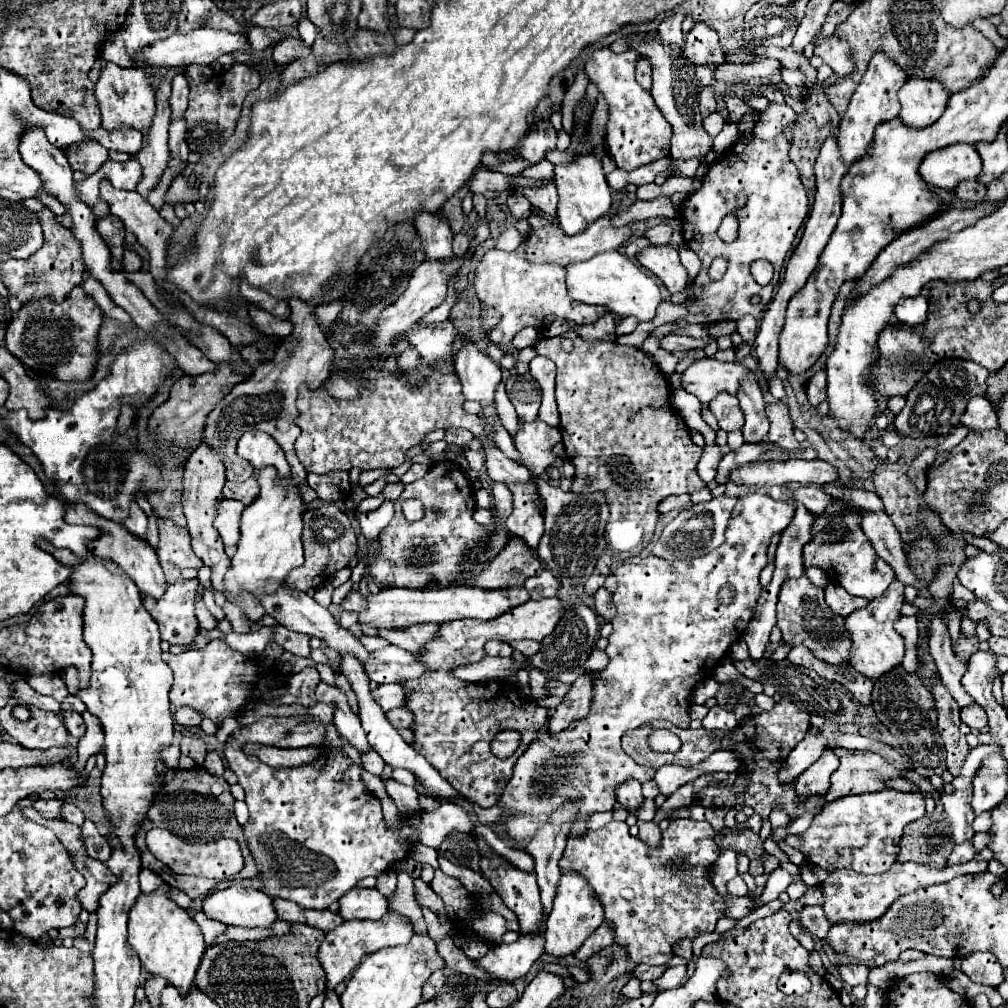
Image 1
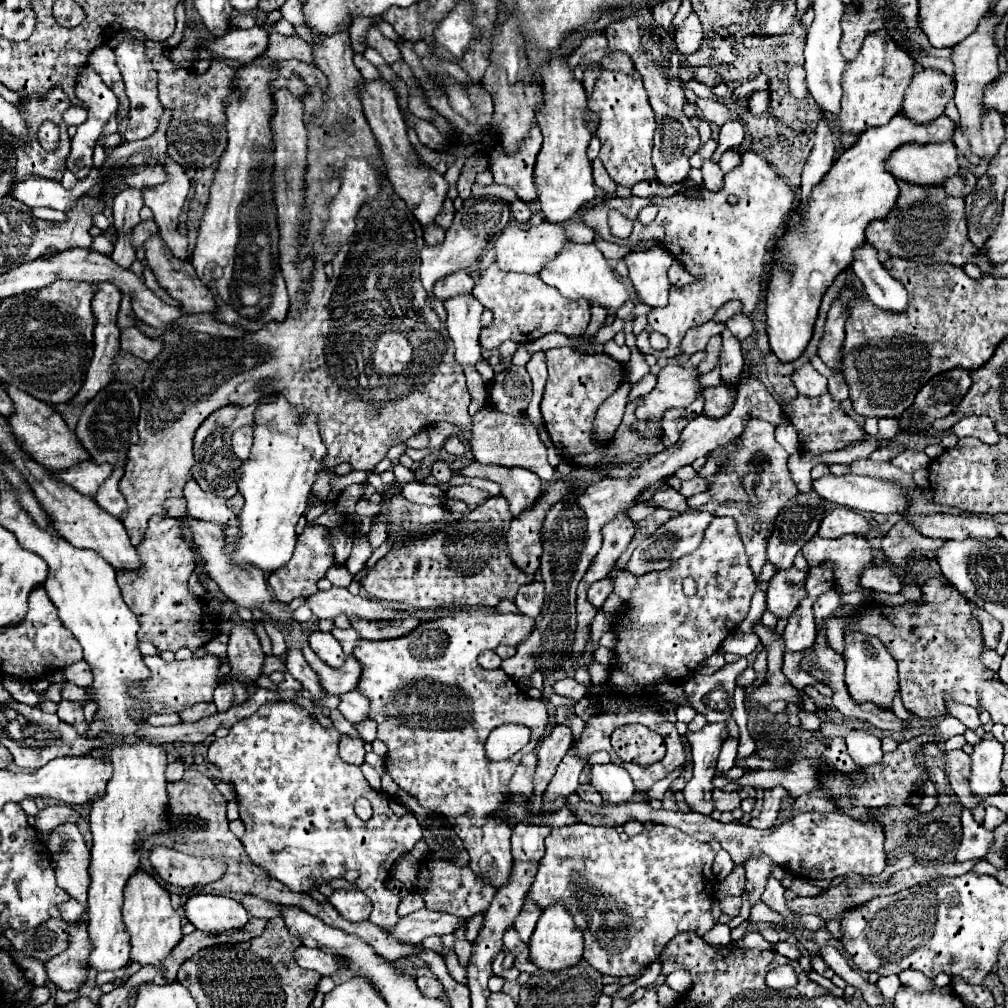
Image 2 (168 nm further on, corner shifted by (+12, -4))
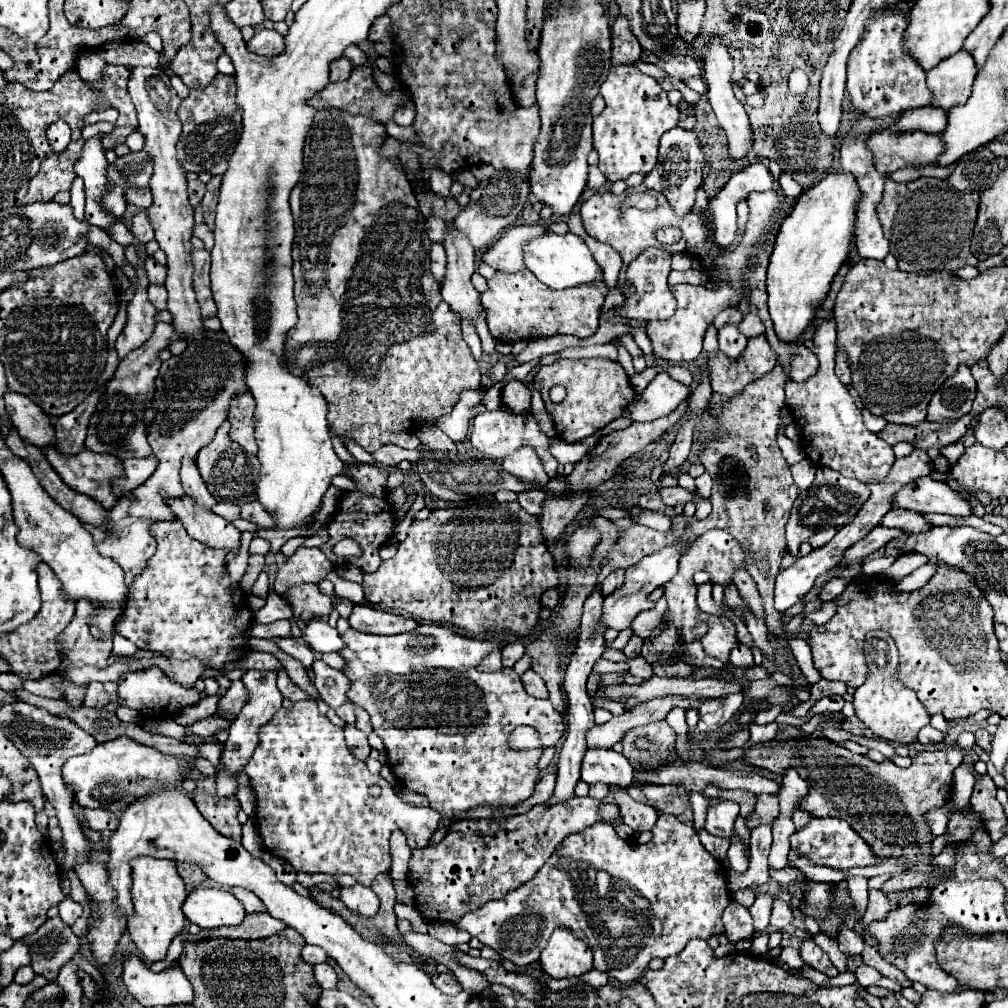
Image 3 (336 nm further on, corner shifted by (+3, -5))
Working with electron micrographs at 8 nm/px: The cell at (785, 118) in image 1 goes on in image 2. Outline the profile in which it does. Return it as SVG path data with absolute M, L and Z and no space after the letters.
M760 90L760 92L754 92L750 98L748 98L748 108L752 114L762 114L770 104L770 92L768 90Z

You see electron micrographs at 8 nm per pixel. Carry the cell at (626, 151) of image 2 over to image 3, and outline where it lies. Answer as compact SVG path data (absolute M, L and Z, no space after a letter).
M635 65L611 67L599 93L605 99L603 113L593 117L593 147L599 153L599 169L609 181L625 181L633 173L649 175L657 163L659 139L677 125L679 109L669 103L667 91Z

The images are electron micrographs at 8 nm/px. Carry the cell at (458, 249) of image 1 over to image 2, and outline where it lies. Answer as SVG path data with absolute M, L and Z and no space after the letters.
M430 224L428 228L424 228L424 240L427 246L434 246L443 242L445 231L438 224Z

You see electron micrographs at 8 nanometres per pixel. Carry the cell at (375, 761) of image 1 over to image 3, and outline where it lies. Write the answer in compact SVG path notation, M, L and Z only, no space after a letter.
M345 725L345 741L347 741L347 747L355 759L365 761L369 757L371 747L367 741L367 733L361 733L355 725Z

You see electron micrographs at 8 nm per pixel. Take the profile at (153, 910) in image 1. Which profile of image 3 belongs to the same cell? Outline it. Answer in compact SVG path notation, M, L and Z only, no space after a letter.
M139 857L131 861L131 869L133 869L131 893L133 893L135 913L127 921L127 931L135 941L137 949L143 953L143 957L149 963L163 961L167 957L167 949L175 939L175 935L179 935L185 929L185 915L181 907L187 899L187 891L183 879L179 877L175 863L165 859Z

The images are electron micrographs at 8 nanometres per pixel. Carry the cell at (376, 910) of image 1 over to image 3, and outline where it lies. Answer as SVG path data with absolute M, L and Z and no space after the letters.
M361 883L353 887L341 887L341 901L349 911L363 917L375 917L379 911L379 897L373 893L371 887L365 887Z

